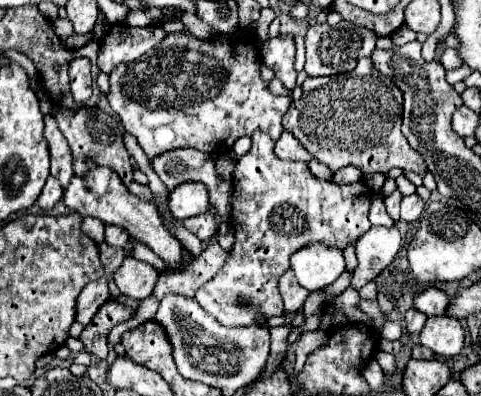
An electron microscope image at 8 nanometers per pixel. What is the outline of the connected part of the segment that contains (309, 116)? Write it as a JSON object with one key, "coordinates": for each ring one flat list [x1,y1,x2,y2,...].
{"coordinates":[[362,58,352,72,306,78,304,94,284,114,284,128,292,132,312,158,326,164,332,172,342,166,356,166,364,174,388,172,392,168,412,170,418,176,426,174,422,156,408,148,408,142,400,134,402,96,388,76,380,76,372,68,370,58]]}

